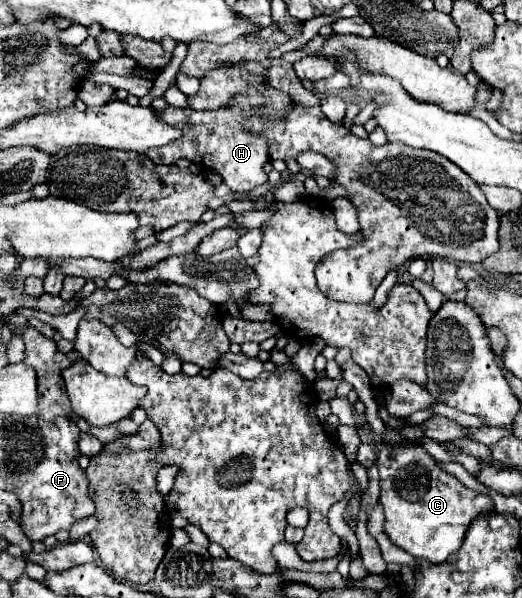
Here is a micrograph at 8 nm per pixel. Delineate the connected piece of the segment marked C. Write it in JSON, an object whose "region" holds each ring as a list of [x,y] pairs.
{"region":[[[380,443],[378,469],[380,469],[380,505],[384,507],[384,515],[386,515],[384,533],[390,537],[394,545],[402,547],[412,557],[420,557],[420,559],[426,557],[430,563],[444,563],[452,553],[460,549],[470,521],[478,513],[492,509],[492,501],[486,495],[474,493],[472,489],[464,487],[456,477],[442,471],[422,447],[406,447],[406,449],[398,449],[396,453],[390,453],[390,449]]]}

